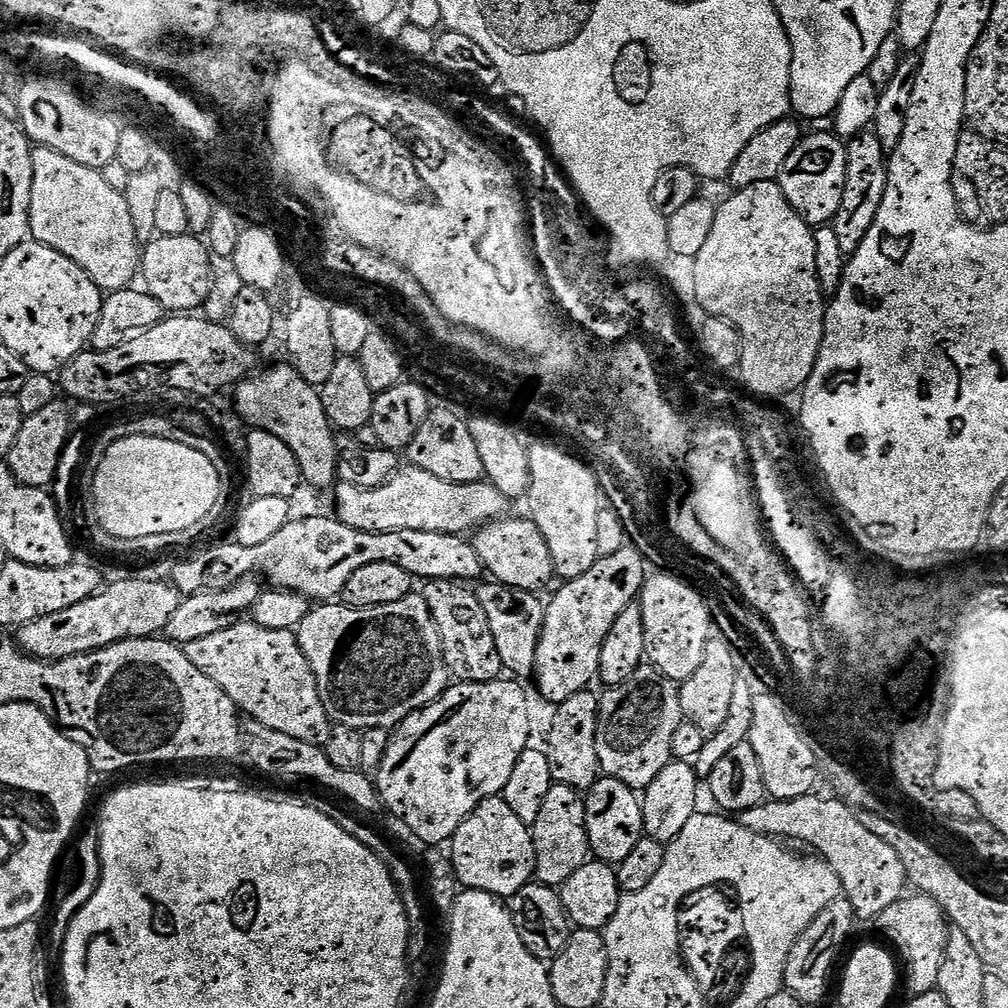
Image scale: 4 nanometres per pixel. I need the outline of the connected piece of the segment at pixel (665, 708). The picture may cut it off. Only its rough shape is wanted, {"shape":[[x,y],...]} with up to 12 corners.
{"shape":[[641,666],[600,701],[600,770],[643,790],[685,723],[677,681]]}

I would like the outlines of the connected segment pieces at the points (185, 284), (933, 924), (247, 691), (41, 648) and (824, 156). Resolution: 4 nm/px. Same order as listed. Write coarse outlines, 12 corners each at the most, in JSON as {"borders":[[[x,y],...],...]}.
{"borders":[[[195,235],[143,245],[143,287],[172,314],[203,309],[212,256]],[[908,894],[878,918],[912,996],[937,991],[950,925]],[[295,631],[183,645],[245,717],[323,746],[334,725]],[[116,580],[19,625],[17,645],[65,660],[167,629],[171,583]],[[805,135],[778,177],[809,226],[831,225],[846,191],[848,150]]]}

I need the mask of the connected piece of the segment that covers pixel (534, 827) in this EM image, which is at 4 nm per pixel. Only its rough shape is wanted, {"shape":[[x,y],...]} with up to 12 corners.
{"shape":[[553,783],[530,825],[535,879],[589,863],[585,797]]}

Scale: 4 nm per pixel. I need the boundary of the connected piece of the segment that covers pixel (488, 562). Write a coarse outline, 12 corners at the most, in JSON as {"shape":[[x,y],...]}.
{"shape":[[530,518],[493,520],[474,536],[493,581],[536,592],[554,576]]}

